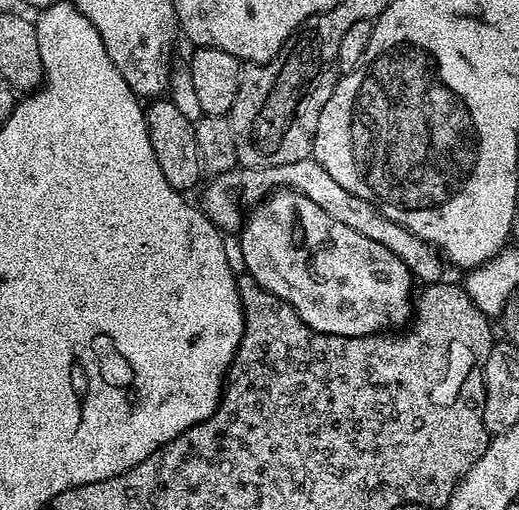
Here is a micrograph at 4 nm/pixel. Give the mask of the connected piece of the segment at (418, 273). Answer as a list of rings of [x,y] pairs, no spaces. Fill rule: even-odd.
[[[313,158],[300,162],[288,162],[284,166],[268,166],[267,168],[243,168],[237,166],[230,172],[220,173],[209,181],[206,189],[203,187],[200,207],[206,213],[206,217],[223,233],[237,233],[241,229],[248,213],[258,204],[261,204],[271,192],[279,188],[290,188],[293,192],[304,194],[304,198],[312,198],[324,214],[332,214],[336,222],[344,222],[344,226],[352,226],[356,234],[364,234],[364,238],[372,238],[372,242],[380,242],[380,246],[386,246],[408,266],[415,281],[422,280],[423,285],[437,284],[443,279],[442,264],[444,260],[428,242],[424,242],[412,230],[400,226],[400,222],[392,222],[392,218],[384,215],[380,208],[369,204],[364,198],[356,198],[320,162]]]

